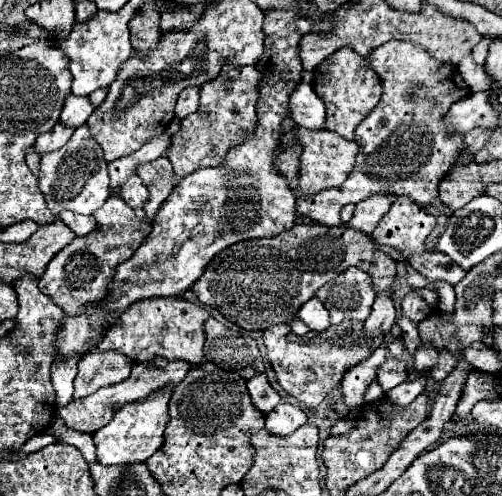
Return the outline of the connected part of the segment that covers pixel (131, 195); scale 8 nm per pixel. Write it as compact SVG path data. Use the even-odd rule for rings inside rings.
M133 175L133 177L129 177L127 181L121 183L119 197L123 197L133 209L143 207L143 203L147 201L147 195L149 195L149 191L147 191L147 187L143 185L143 181L137 175Z

